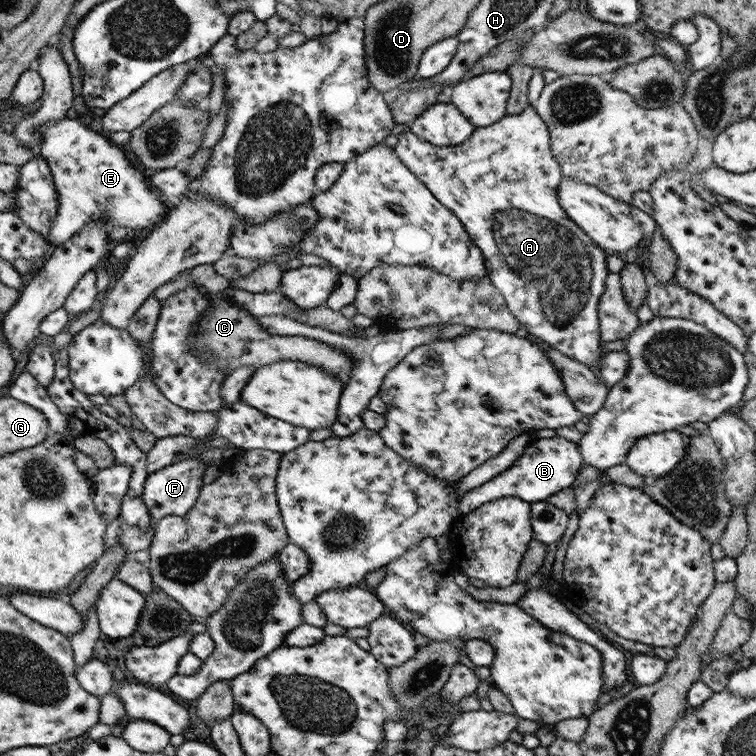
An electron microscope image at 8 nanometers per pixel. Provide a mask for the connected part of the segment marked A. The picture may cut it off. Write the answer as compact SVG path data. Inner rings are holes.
M531 105L523 109L520 113L514 115L504 115L497 122L487 126L474 127L473 133L467 140L453 147L437 147L424 142L414 136L410 130L397 136L397 144L392 148L397 158L423 183L427 190L443 206L447 207L461 223L461 226L470 236L471 242L481 251L483 262L486 263L485 270L490 284L499 291L504 298L508 311L515 317L520 324L522 333L540 342L542 345L551 349L558 350L561 354L584 364L587 367L599 367L602 356L605 351L602 348L600 334L598 329L598 318L596 315L596 306L599 296L605 289L605 278L607 278L607 267L605 267L605 258L607 253L603 252L594 242L565 214L562 206L559 206L557 189L562 174L558 169L558 164L554 161L549 150L549 132L546 124L539 118L539 115L531 108Z

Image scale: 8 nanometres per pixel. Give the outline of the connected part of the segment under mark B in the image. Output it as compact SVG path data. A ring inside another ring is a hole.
M555 435L551 438L535 438L519 455L519 458L503 472L496 474L488 482L481 484L463 494L457 504L457 514L465 515L471 510L482 506L484 502L499 500L499 498L519 498L528 503L543 501L555 492L561 492L572 487L577 474L581 470L581 455L578 445Z

